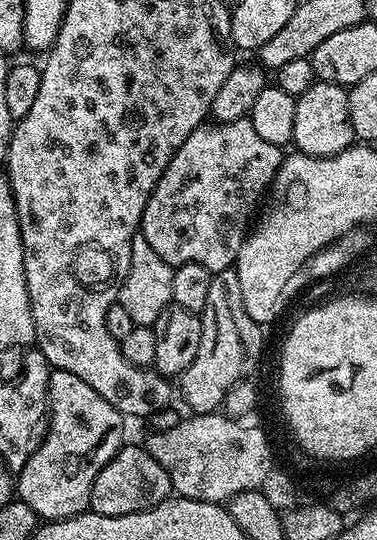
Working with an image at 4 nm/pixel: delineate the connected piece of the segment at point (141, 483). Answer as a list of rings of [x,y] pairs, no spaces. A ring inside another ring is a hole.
[[[125,445],[110,462],[94,477],[94,489],[90,489],[90,511],[94,515],[122,517],[138,513],[158,505],[173,494],[172,478],[154,461],[152,454],[143,446]]]

